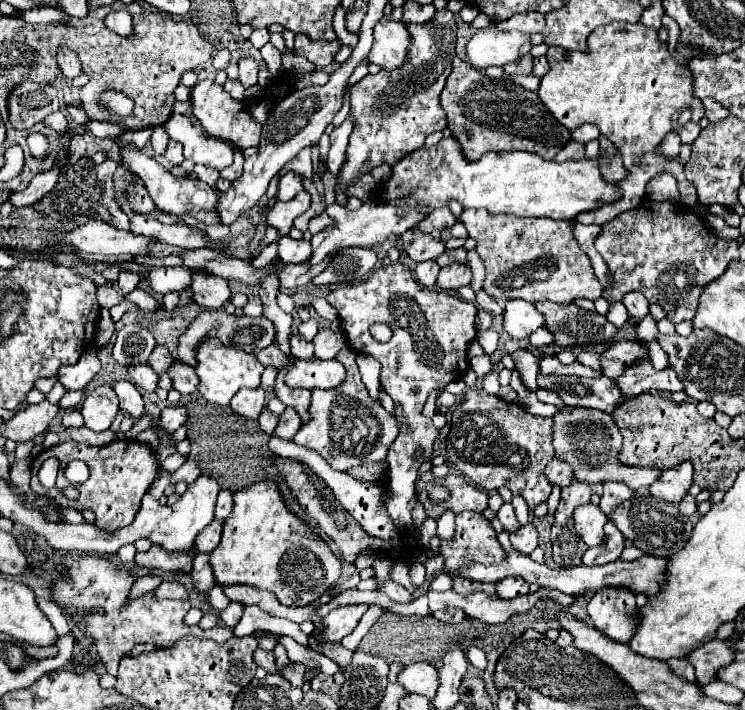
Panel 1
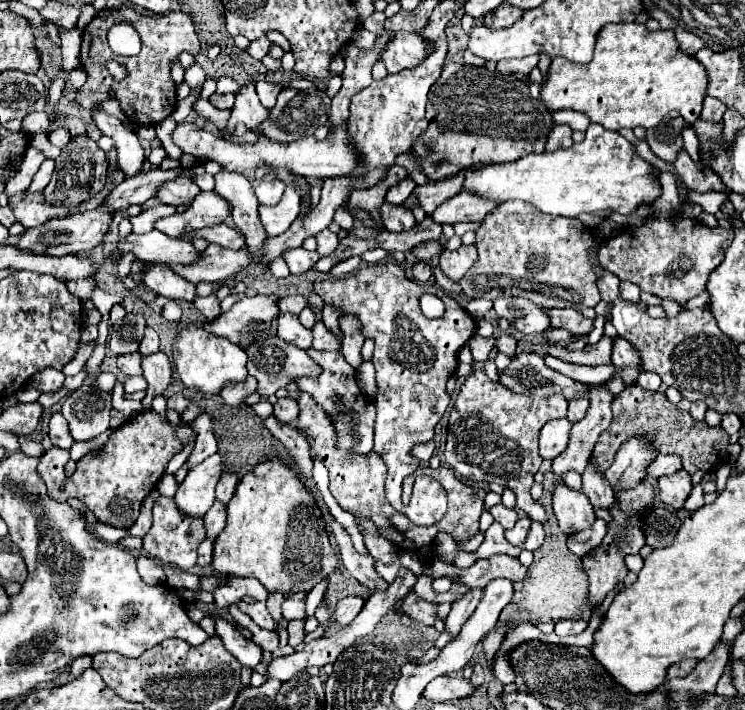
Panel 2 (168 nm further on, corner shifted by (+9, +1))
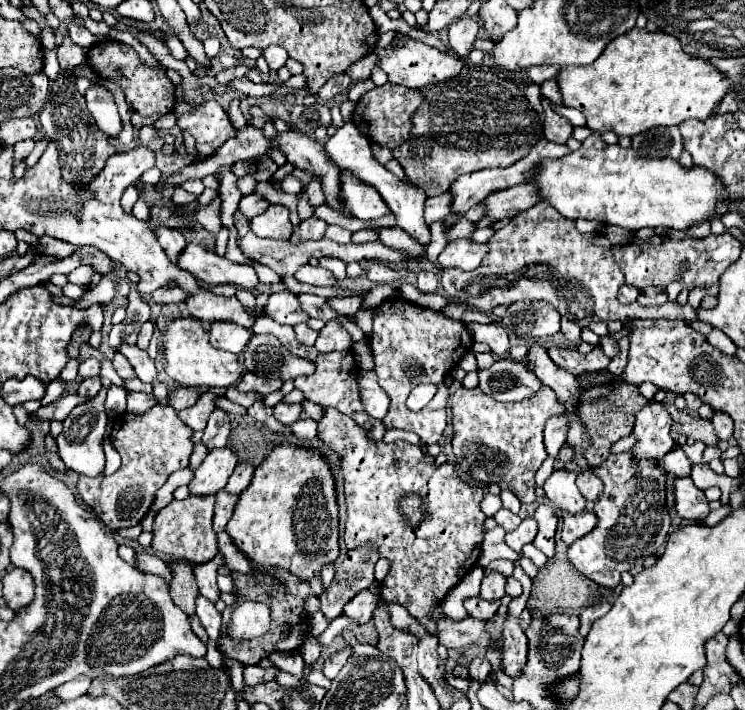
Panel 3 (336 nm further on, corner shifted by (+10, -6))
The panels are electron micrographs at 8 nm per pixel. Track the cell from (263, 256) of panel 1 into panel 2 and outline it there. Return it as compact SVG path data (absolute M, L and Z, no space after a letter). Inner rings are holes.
M287 188L279 204L259 206L259 216L269 236L283 234L293 224L293 220L299 216L299 212L301 212L301 206L299 206L299 196L295 188Z

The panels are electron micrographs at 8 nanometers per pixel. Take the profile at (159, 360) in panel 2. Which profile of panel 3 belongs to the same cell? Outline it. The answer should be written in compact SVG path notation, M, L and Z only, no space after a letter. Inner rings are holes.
M126 345L126 347L120 347L120 353L130 361L130 365L134 367L140 381L144 381L144 383L156 381L156 365L148 357L146 351L140 351L136 345Z

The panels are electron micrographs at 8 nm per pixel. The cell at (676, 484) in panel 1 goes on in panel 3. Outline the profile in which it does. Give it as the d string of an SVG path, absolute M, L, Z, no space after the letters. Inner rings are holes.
M690 477L674 479L674 495L676 495L676 513L682 519L698 521L708 515L708 501L704 497L704 491L700 491Z

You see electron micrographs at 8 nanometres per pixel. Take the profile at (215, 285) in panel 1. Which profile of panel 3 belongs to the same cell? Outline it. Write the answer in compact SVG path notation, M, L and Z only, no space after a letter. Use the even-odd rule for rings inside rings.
M216 321L210 325L210 345L236 355L242 353L242 349L250 341L250 335L250 329L240 327L232 321Z

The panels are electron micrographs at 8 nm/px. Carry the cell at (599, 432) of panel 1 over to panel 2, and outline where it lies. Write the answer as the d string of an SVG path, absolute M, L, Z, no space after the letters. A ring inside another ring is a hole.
M659 454L659 456L653 460L653 464L649 466L647 474L649 474L651 478L661 478L661 476L665 476L665 474L675 474L675 472L679 472L681 468L683 468L683 464L681 464L681 458L679 458L679 456Z

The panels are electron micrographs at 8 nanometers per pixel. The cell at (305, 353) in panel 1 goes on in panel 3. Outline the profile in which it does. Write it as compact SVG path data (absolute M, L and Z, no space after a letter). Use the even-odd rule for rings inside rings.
M306 323L294 325L294 331L296 331L296 339L298 339L302 345L308 345L308 347L312 347L312 345L314 345L314 341L316 341L316 337L318 337L318 331L308 329L308 325L306 325Z

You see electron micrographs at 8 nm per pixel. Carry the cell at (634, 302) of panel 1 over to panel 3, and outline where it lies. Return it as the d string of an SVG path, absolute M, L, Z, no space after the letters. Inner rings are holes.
M622 285L620 291L618 291L618 301L620 303L634 303L638 297L638 289L636 287L628 287L628 285Z

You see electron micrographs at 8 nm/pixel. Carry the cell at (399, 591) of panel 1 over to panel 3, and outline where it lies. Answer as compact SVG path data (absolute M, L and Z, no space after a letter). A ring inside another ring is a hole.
M438 605L438 609L434 607L432 613L436 617L436 635L444 647L460 649L460 647L466 647L470 643L490 647L490 635L488 635L486 625L482 621L468 617L468 619L456 623L444 615L440 605Z

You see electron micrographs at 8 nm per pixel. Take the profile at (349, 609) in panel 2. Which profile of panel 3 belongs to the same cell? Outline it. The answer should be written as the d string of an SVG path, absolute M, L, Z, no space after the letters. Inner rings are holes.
M364 589L354 599L350 599L350 603L344 607L344 615L358 623L368 623L372 619L372 611L376 609L376 605L376 595Z

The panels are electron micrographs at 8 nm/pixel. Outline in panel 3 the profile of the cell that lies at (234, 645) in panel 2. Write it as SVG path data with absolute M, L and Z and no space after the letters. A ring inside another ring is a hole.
M198 595L198 599L196 599L196 615L198 615L200 623L204 625L208 637L216 645L220 645L220 639L222 639L222 615L216 611L214 603L210 603L208 599Z

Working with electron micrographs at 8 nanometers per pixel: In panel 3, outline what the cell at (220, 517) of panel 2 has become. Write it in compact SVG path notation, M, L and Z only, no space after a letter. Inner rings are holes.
M224 489L216 493L216 505L214 505L214 519L212 519L212 527L216 533L224 531L226 523L230 521L232 517L232 511L234 511L234 505L236 505L238 497L236 495L228 495Z

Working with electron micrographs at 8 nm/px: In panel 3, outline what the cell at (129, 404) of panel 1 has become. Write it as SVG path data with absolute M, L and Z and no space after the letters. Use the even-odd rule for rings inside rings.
M92 377L92 379L86 379L86 381L78 383L78 395L80 397L94 397L100 389L102 389L102 379L100 377Z

